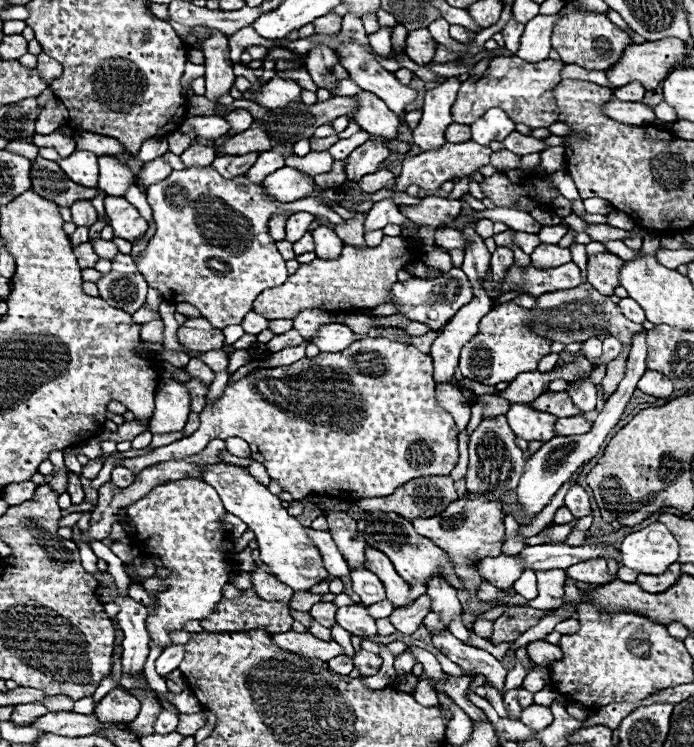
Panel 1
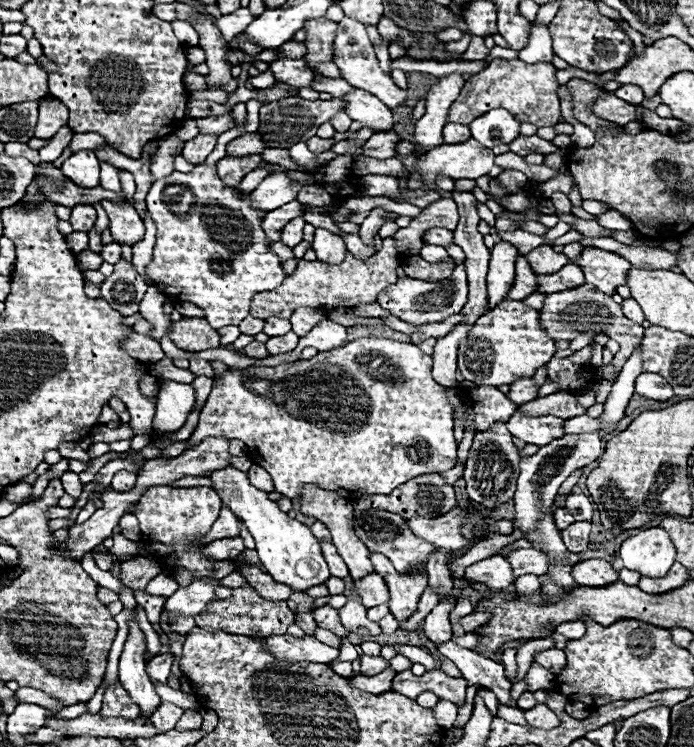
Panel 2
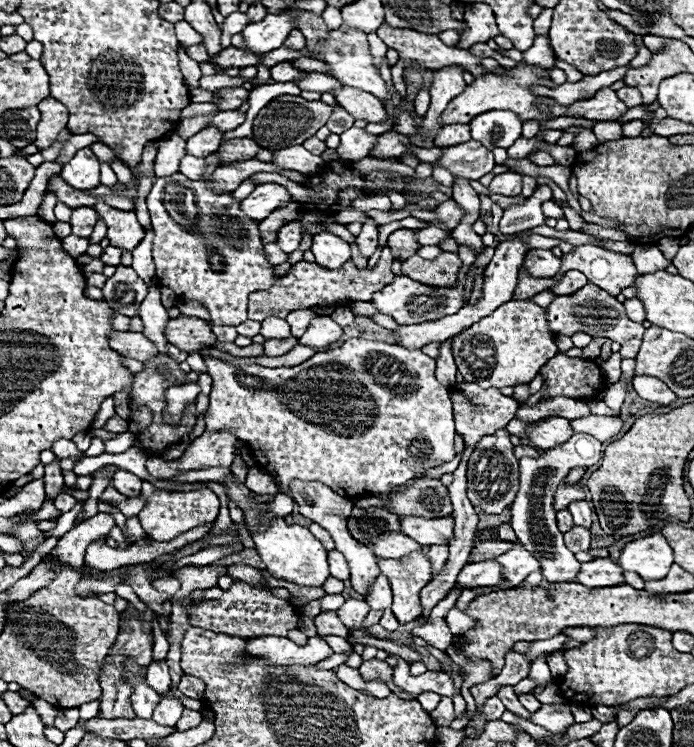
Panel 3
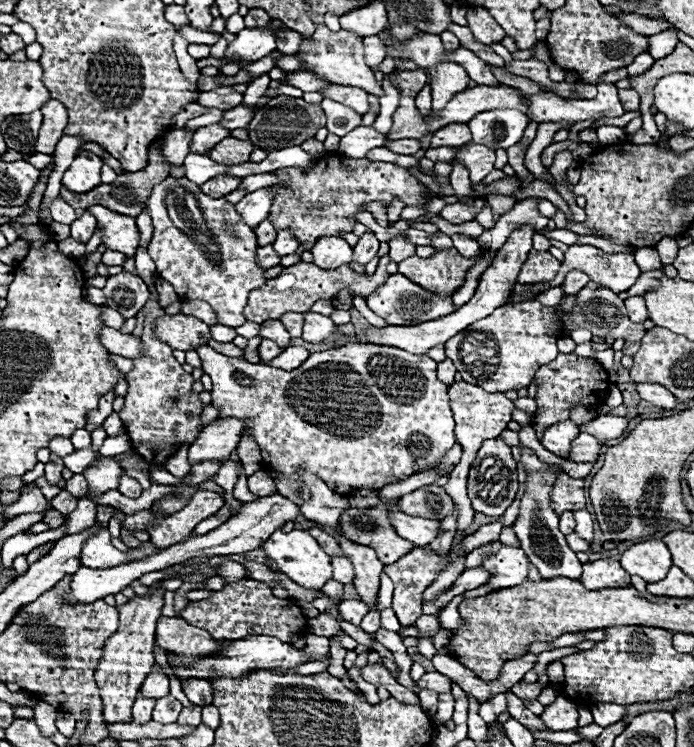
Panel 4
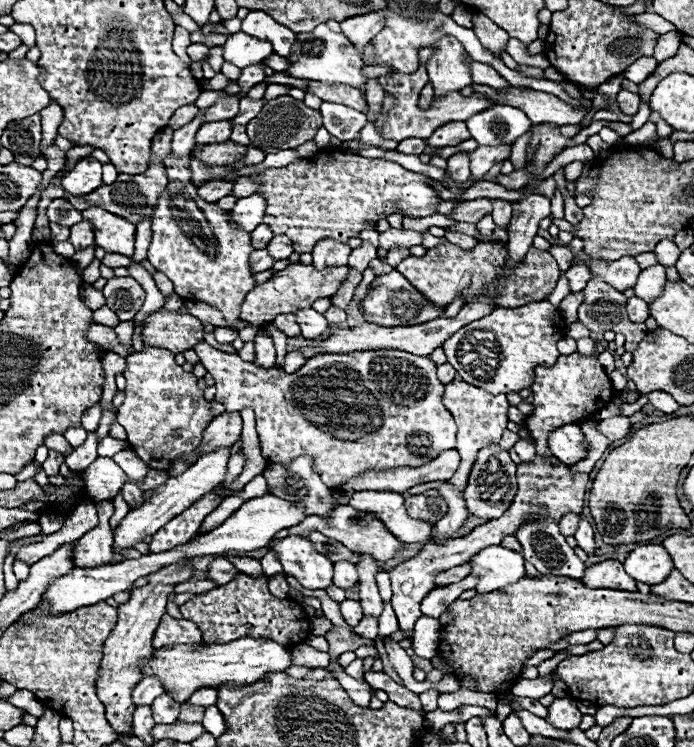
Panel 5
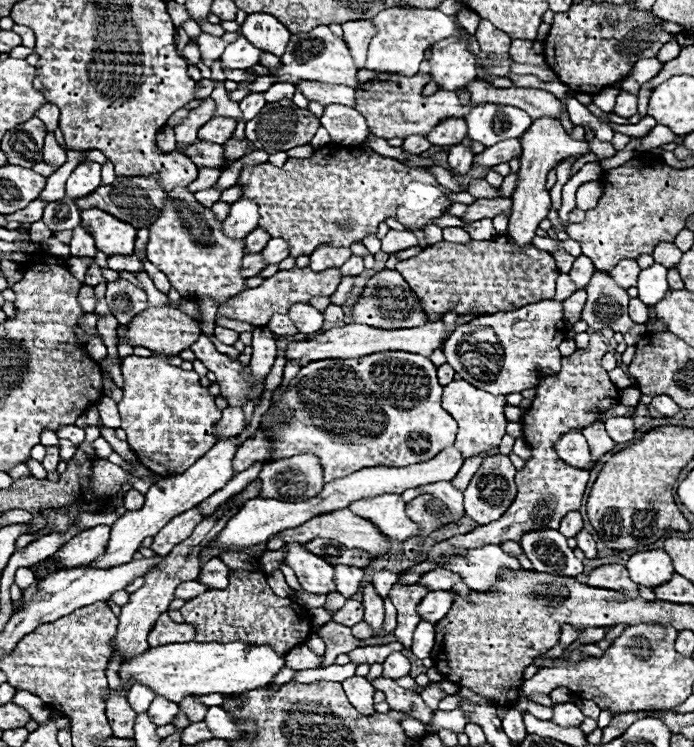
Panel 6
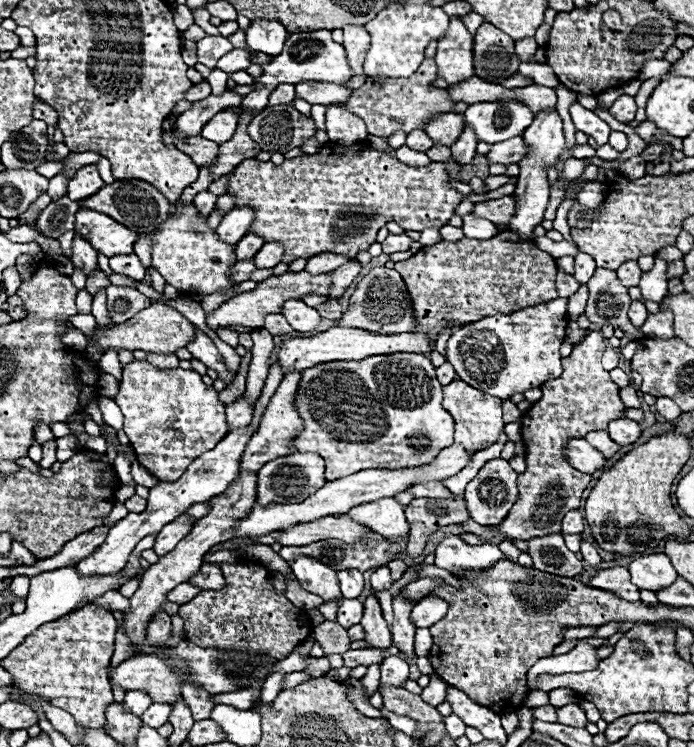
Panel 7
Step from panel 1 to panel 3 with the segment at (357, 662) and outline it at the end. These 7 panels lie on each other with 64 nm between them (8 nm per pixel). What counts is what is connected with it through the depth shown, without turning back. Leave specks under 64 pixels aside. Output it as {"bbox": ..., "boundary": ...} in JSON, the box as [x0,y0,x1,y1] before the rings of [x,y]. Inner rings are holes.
{"bbox":[358,658,408,698],"boundary":[[[378,658],[364,660],[364,662],[362,662],[362,666],[360,666],[358,670],[360,670],[360,674],[362,674],[362,678],[364,678],[364,680],[376,680],[376,678],[380,678],[380,680],[388,682],[388,686],[390,686],[390,690],[392,690],[392,692],[400,694],[402,698],[408,698],[406,694],[402,694],[402,690],[396,690],[394,682],[392,682],[392,668],[390,668],[384,660],[378,660]]]}

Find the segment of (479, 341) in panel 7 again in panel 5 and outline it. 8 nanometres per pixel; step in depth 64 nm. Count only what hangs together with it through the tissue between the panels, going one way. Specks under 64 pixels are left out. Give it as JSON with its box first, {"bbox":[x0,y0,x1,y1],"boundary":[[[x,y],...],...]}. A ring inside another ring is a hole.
{"bbox":[442,300,566,394],"boundary":[[[542,300],[542,302],[530,302],[530,304],[524,304],[524,306],[518,306],[518,308],[496,308],[496,310],[494,310],[492,314],[488,314],[486,318],[480,318],[480,320],[476,320],[476,322],[470,322],[468,326],[460,328],[452,338],[448,338],[448,342],[444,342],[442,348],[444,348],[446,356],[448,356],[448,362],[456,368],[456,372],[462,376],[464,382],[470,382],[472,386],[480,386],[482,390],[488,390],[490,394],[508,394],[508,392],[520,392],[520,390],[524,390],[524,388],[530,388],[532,382],[534,382],[534,368],[536,368],[536,366],[552,366],[552,362],[556,362],[556,358],[560,356],[558,350],[556,350],[556,342],[562,340],[564,336],[566,336],[566,324],[564,324],[562,312],[558,310],[558,306],[552,306],[550,302]],[[488,332],[494,334],[494,340],[486,338]],[[482,350],[500,350],[500,352],[484,352],[484,354],[482,354]],[[470,352],[478,352],[478,354],[482,354],[482,356],[468,356]]]}

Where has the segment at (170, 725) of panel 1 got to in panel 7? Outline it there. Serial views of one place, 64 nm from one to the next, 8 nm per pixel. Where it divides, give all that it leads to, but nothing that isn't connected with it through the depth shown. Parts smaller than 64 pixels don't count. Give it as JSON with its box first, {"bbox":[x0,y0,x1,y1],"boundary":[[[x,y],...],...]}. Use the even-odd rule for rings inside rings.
{"bbox":[142,702,172,728],"boundary":[[[152,702],[150,708],[142,714],[142,720],[148,722],[148,726],[152,726],[152,728],[160,728],[162,724],[168,722],[170,712],[172,712],[172,706],[170,706],[170,704],[164,704],[164,702]]]}

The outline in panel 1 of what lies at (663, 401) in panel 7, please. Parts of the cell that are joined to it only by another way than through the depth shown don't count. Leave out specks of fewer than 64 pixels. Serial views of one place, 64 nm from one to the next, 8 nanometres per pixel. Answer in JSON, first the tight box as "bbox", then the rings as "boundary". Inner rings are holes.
{"bbox":[638,370,674,398],"boundary":[[[646,370],[644,376],[640,378],[638,382],[638,388],[650,396],[656,396],[656,398],[666,398],[672,394],[674,390],[674,384],[668,376],[656,372],[656,370]]]}

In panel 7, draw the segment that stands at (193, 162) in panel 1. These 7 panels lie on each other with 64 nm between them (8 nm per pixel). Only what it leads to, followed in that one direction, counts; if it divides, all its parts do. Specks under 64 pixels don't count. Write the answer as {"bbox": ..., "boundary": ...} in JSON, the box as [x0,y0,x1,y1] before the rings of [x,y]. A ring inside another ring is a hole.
{"bbox":[200,110,238,144],"boundary":[[[222,110],[220,114],[216,114],[216,118],[212,118],[212,122],[208,122],[202,128],[200,136],[206,140],[212,140],[216,144],[224,144],[236,132],[236,124],[238,124],[238,116],[234,112]]]}

